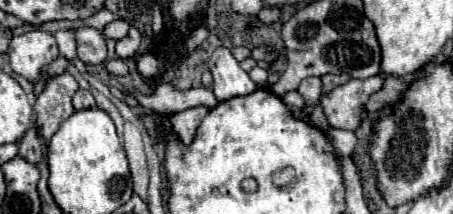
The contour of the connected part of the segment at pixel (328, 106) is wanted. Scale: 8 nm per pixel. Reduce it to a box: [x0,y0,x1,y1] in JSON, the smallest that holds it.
[320,74,382,130]

